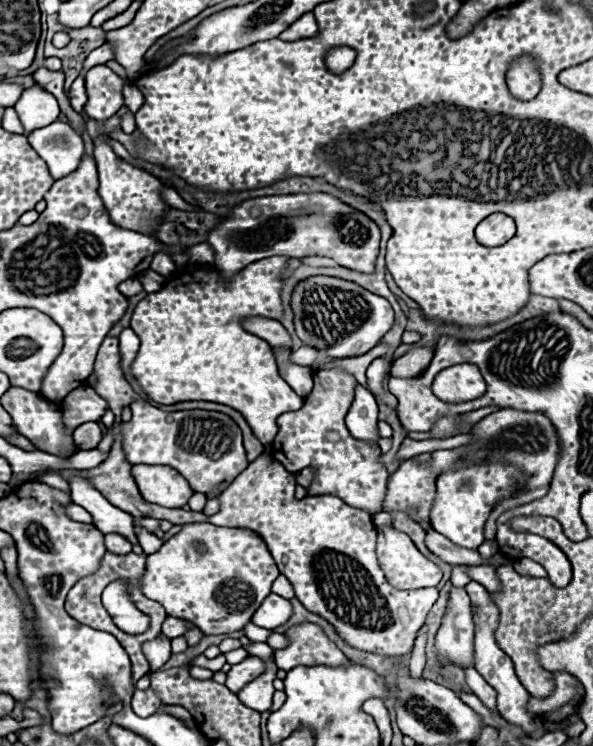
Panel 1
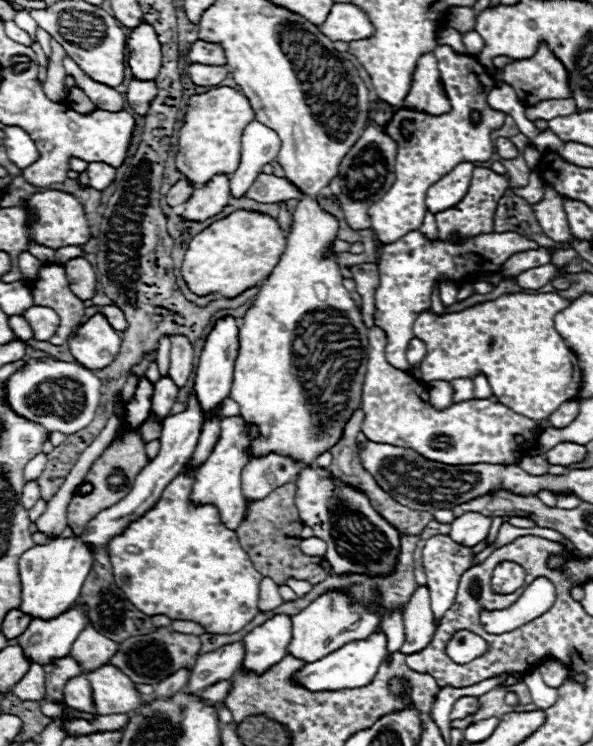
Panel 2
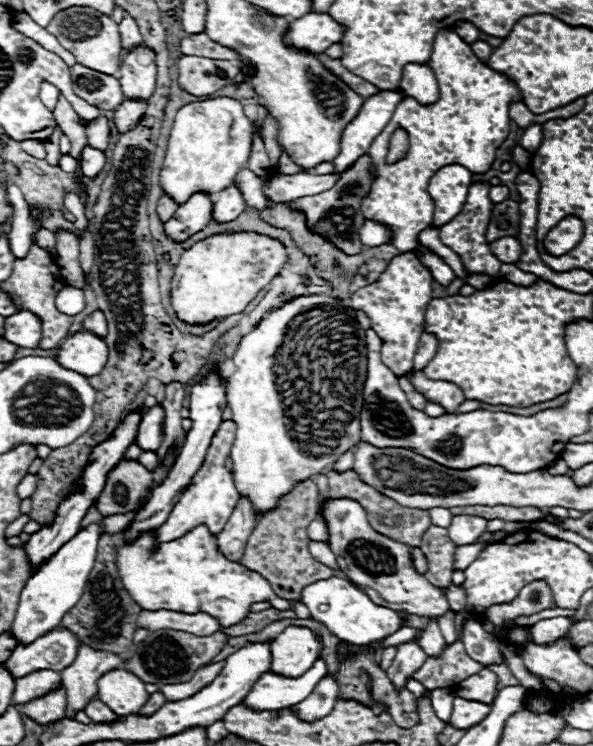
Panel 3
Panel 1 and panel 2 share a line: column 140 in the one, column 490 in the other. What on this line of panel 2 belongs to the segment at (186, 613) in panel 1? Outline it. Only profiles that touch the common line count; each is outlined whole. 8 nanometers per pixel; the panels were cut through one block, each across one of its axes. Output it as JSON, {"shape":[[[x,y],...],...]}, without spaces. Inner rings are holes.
{"shape":[[[500,562],[492,572],[490,586],[496,594],[504,594],[504,590],[518,590],[520,578],[524,578],[524,568],[516,562]]]}

